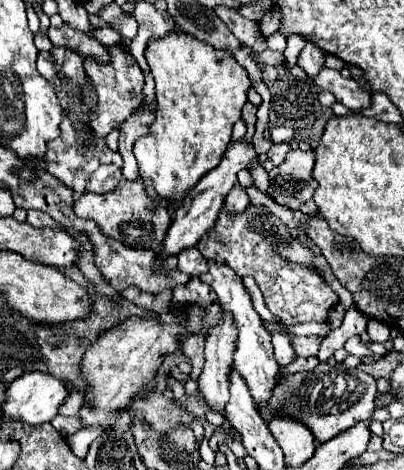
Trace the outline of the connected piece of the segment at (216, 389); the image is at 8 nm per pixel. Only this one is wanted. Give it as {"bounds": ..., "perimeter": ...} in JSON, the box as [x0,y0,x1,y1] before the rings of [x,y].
{"bounds":[198,305,238,413],"perimeter":[[[220,305],[220,311],[222,311],[222,321],[220,325],[216,325],[208,339],[206,339],[206,351],[204,351],[204,357],[206,357],[206,363],[204,363],[204,369],[202,369],[202,375],[198,377],[198,389],[200,393],[204,395],[206,403],[222,413],[222,409],[226,407],[226,401],[230,401],[230,385],[228,385],[228,377],[230,377],[230,369],[232,369],[232,363],[234,363],[234,341],[238,339],[238,329],[234,329],[234,321],[230,317],[230,313],[226,313],[226,309],[222,309]]]}

